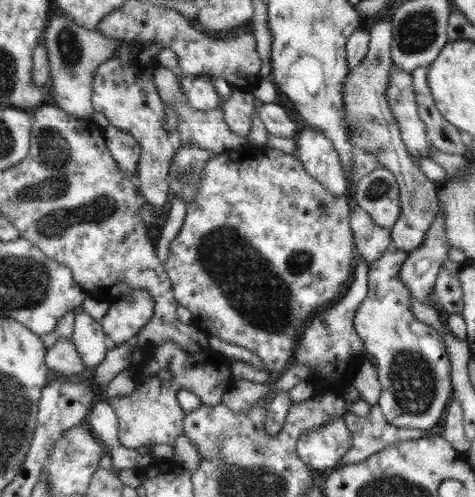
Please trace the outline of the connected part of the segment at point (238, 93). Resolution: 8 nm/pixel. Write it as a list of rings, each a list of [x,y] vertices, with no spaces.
[[[232,86],[230,97],[222,99],[220,108],[224,114],[224,120],[230,131],[243,137],[250,134],[252,116],[254,115],[254,98],[252,88],[240,88]]]

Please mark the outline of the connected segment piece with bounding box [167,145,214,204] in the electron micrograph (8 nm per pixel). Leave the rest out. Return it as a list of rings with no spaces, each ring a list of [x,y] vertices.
[[[195,145],[178,148],[177,156],[172,159],[167,181],[170,188],[170,199],[181,198],[187,204],[191,204],[193,196],[196,195],[196,189],[198,189],[197,183],[203,167],[207,164],[208,159],[213,158],[213,154]]]

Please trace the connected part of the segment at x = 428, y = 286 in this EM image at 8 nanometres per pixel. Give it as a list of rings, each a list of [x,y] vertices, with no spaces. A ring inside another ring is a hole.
[[[440,212],[430,230],[426,232],[426,240],[420,248],[408,253],[400,270],[400,279],[410,289],[412,296],[430,304],[430,294],[435,288],[435,281],[442,263],[449,258],[450,244],[444,232],[443,213]]]

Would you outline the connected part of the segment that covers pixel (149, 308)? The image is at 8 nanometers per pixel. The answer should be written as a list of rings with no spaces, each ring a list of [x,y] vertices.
[[[132,290],[110,301],[106,316],[99,322],[103,332],[114,344],[130,342],[146,327],[154,315],[154,300],[146,290]]]

